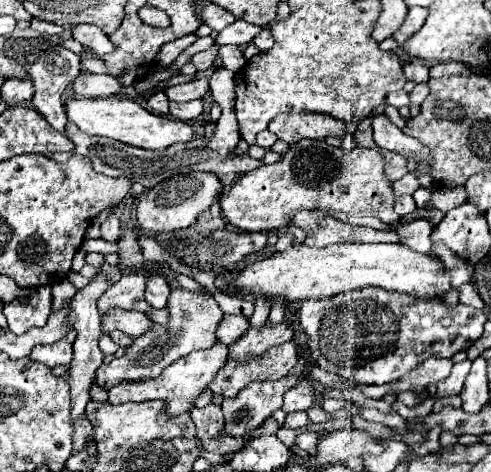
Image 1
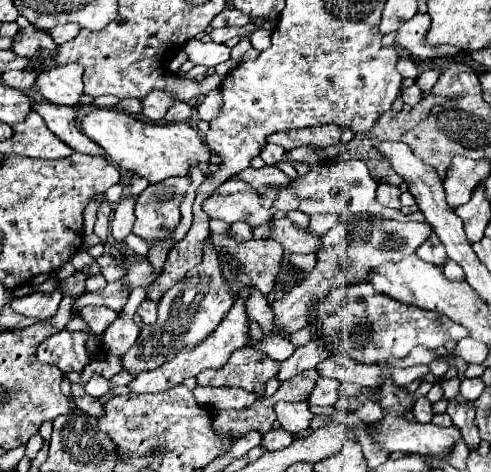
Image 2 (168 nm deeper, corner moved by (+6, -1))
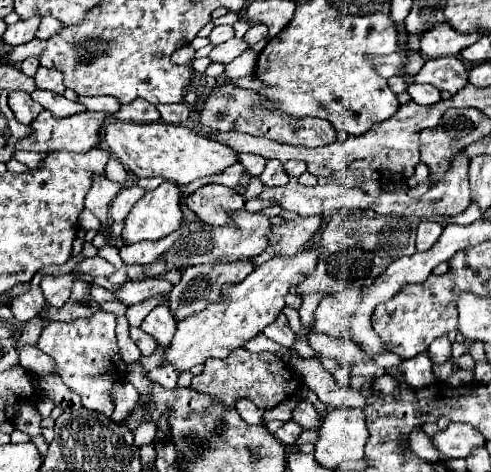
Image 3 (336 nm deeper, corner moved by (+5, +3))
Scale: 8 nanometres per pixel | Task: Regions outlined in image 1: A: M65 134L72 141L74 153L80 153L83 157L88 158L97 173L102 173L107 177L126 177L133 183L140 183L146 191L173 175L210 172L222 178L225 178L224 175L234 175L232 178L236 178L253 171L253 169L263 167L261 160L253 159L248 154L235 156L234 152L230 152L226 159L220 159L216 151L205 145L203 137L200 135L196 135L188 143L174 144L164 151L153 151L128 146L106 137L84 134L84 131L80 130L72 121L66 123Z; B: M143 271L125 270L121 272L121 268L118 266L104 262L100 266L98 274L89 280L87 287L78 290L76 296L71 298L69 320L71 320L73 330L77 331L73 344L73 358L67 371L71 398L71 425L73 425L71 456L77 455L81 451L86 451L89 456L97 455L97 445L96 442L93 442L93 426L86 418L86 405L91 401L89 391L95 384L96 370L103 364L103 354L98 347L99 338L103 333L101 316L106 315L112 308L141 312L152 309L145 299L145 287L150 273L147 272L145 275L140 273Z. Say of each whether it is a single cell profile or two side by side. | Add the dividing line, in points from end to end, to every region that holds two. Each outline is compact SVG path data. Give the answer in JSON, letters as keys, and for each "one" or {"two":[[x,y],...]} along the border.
{"A":"one","B":{"two":[[123,272],[96,302],[100,316]]}}

